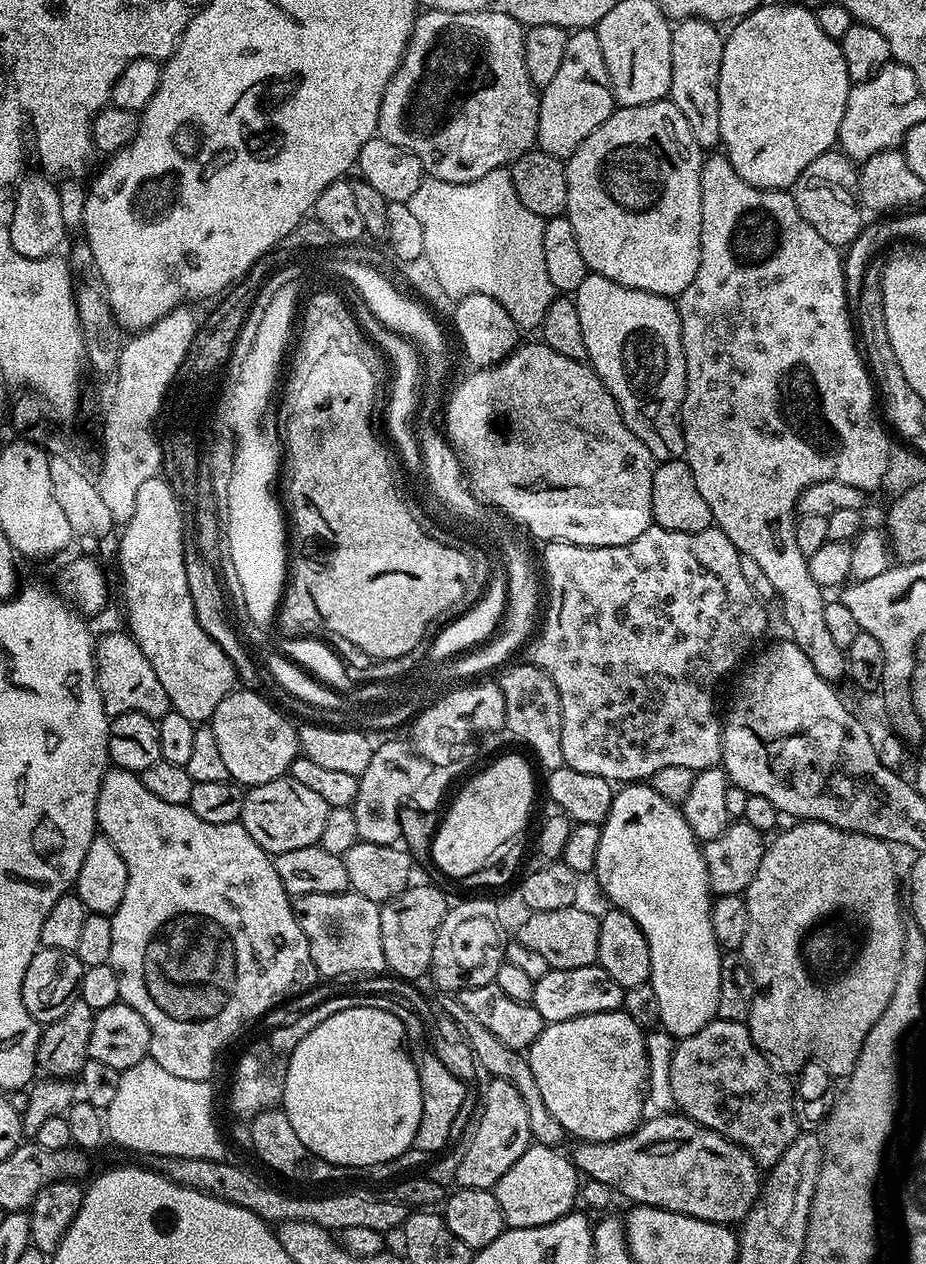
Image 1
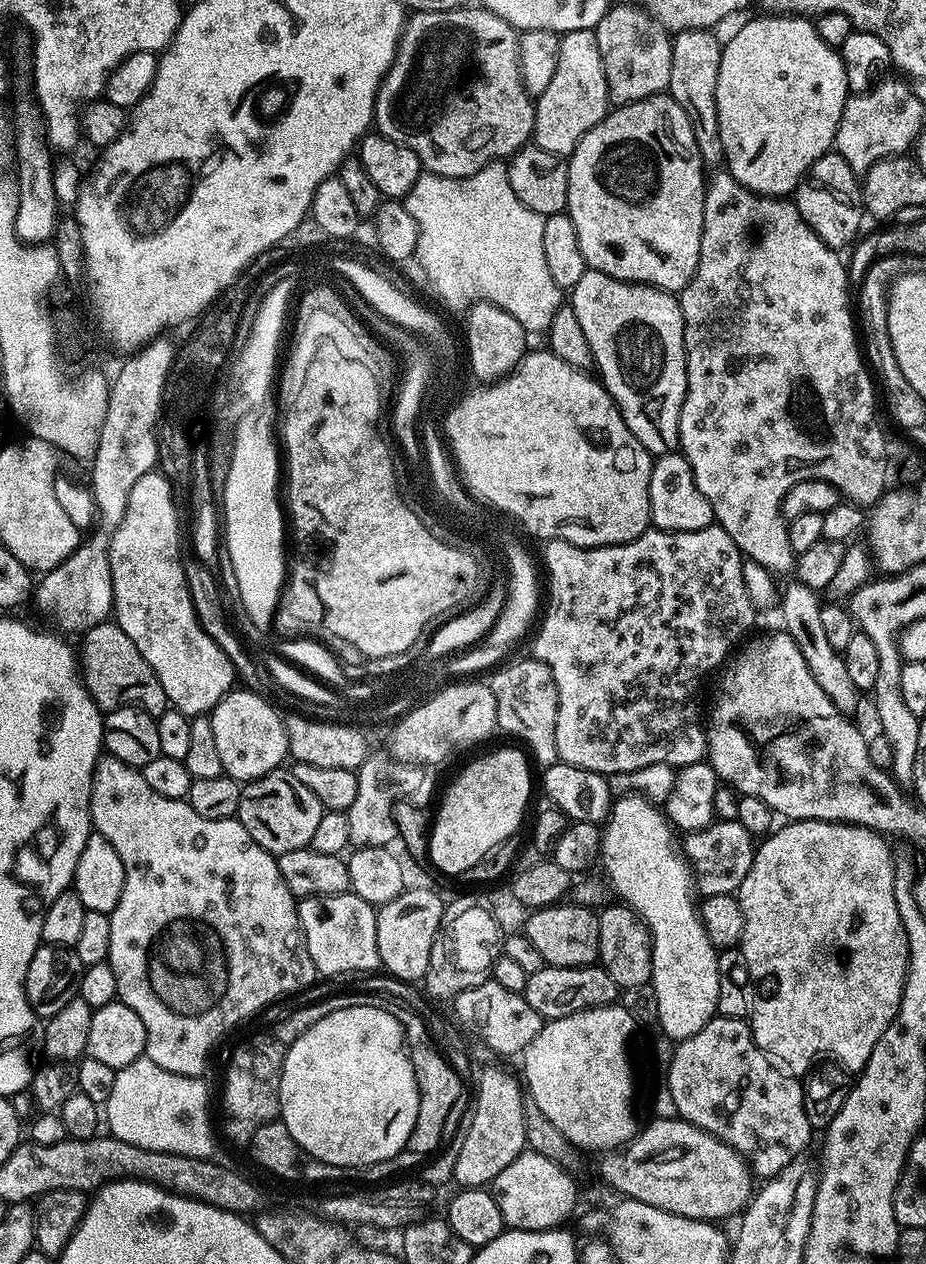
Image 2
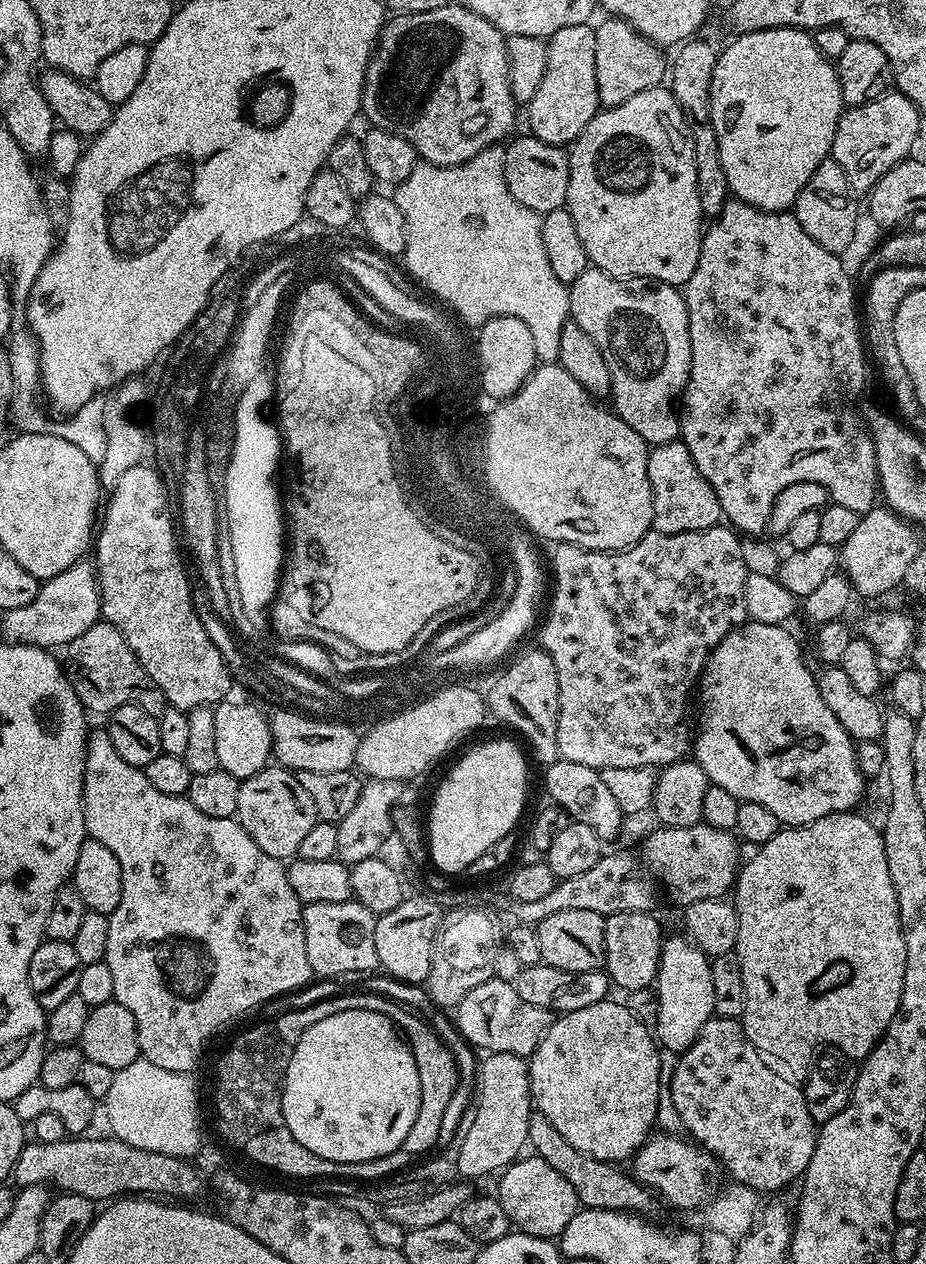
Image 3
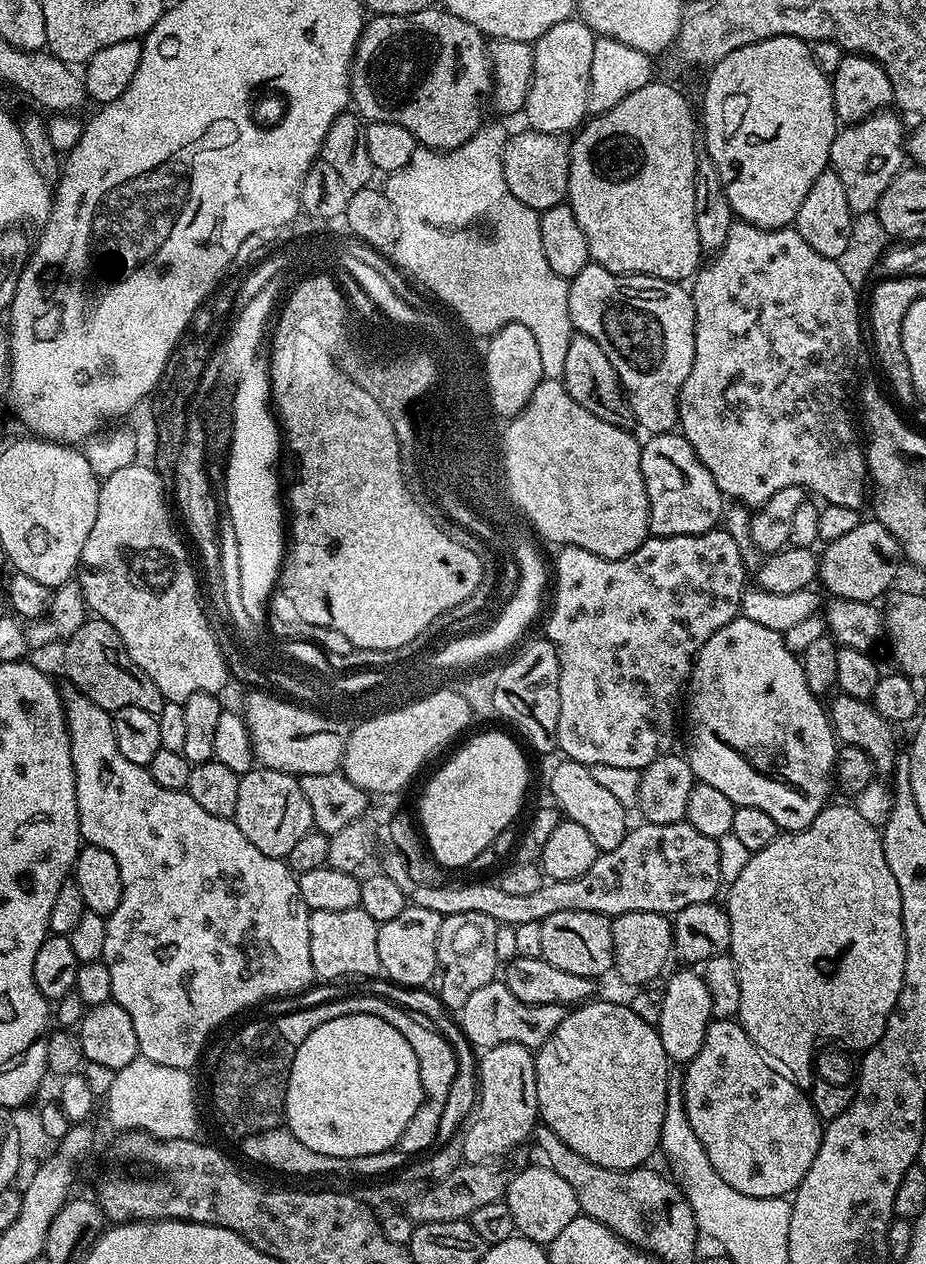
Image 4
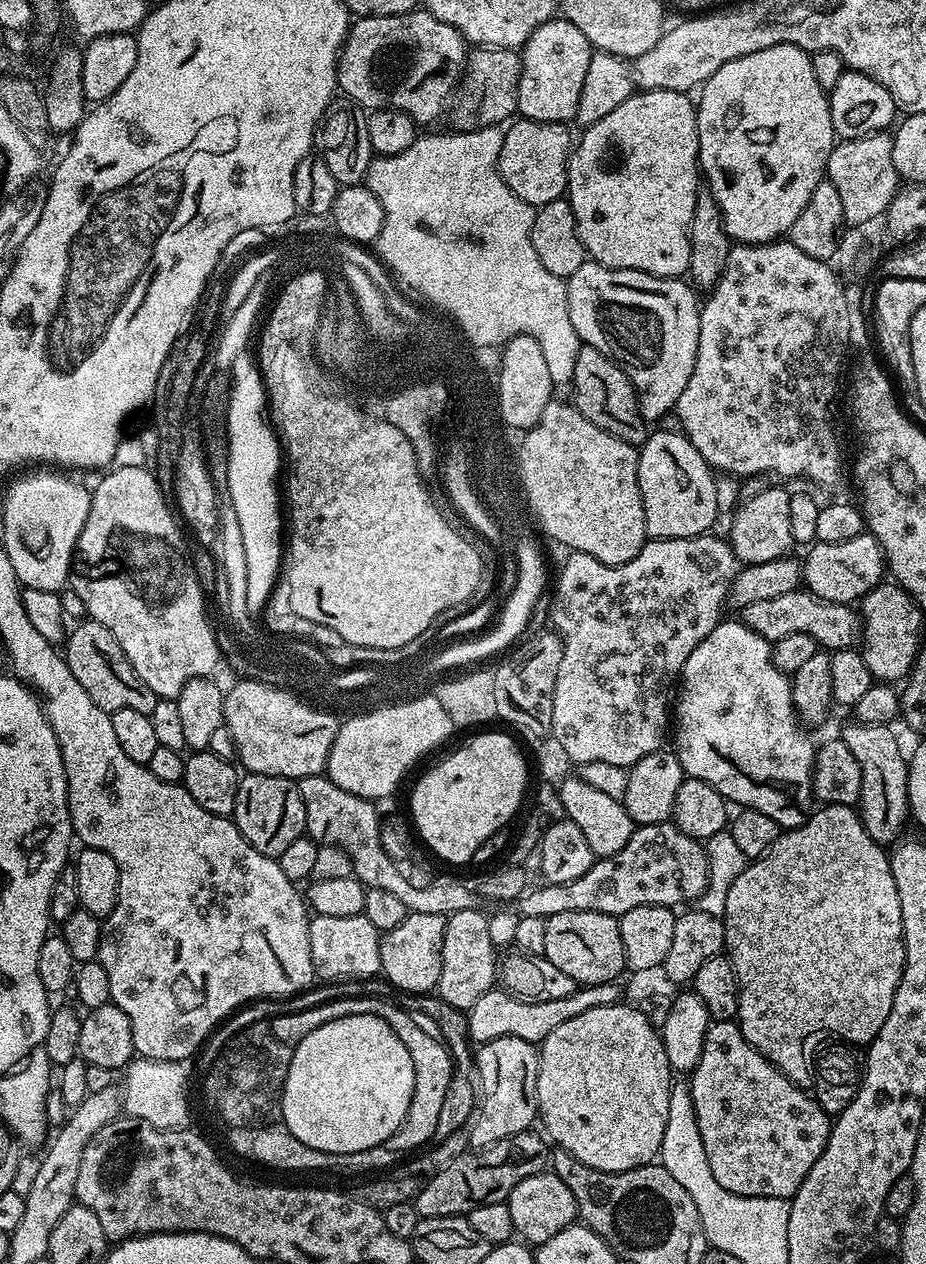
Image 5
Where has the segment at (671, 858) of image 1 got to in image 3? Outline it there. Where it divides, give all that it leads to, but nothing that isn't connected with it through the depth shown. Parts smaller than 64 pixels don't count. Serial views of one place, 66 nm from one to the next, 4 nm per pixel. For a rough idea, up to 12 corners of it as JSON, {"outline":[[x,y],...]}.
{"outline":[[665,939],[654,1036],[682,1053],[714,1015],[709,957]]}

